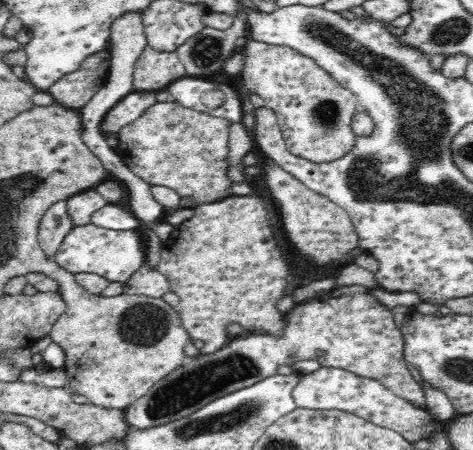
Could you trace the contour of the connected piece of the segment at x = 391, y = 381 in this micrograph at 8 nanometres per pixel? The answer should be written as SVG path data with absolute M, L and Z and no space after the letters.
M349 285L336 288L332 293L324 293L314 300L295 305L285 317L285 328L281 338L274 338L268 333L246 333L234 337L226 346L212 354L201 354L188 359L184 365L176 367L159 382L156 382L142 397L136 399L126 411L126 422L131 428L144 430L150 427L165 425L198 412L210 405L215 399L227 396L250 387L270 375L274 375L278 365L291 365L302 359L320 361L324 367L338 367L359 375L378 380L394 394L410 402L416 408L427 410L424 390L416 373L405 360L404 340L399 324L388 308L371 294L372 289L365 285Z

